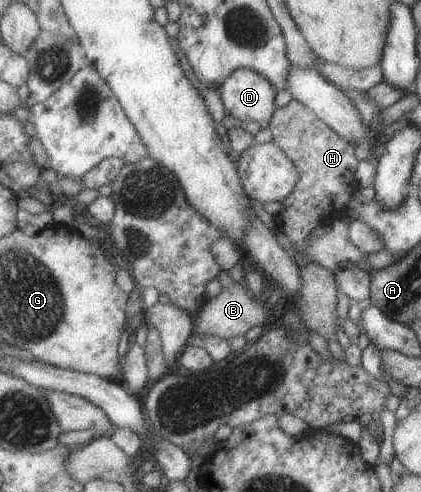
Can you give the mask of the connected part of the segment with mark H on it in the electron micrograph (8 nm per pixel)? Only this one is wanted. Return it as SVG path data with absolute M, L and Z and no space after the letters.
M291 99L288 104L274 109L268 127L271 140L294 163L298 180L292 192L281 204L280 226L283 234L292 242L304 241L313 228L330 222L330 218L342 216L343 206L359 193L354 177L356 164L354 147L324 124L310 109Z

